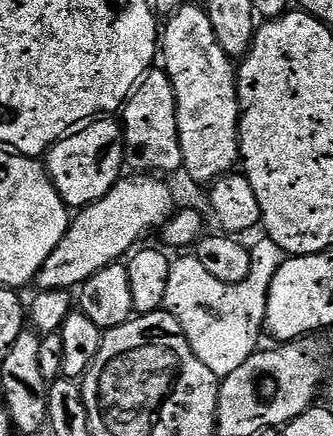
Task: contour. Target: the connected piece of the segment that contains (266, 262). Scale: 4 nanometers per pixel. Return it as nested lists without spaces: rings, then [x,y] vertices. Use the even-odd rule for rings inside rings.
[[[264,236],[261,239],[257,246],[251,247],[250,276],[246,276],[246,280],[238,284],[230,284],[218,280],[218,276],[210,276],[210,272],[206,272],[206,268],[194,256],[180,259],[177,257],[170,268],[170,280],[166,280],[166,300],[163,309],[178,320],[194,356],[198,356],[198,360],[202,360],[202,364],[206,364],[206,368],[210,368],[210,372],[214,372],[221,380],[228,378],[230,372],[242,368],[242,364],[246,364],[246,360],[250,360],[250,356],[256,353],[261,345],[260,334],[262,335],[264,330],[266,302],[278,268],[286,257],[272,238]]]

